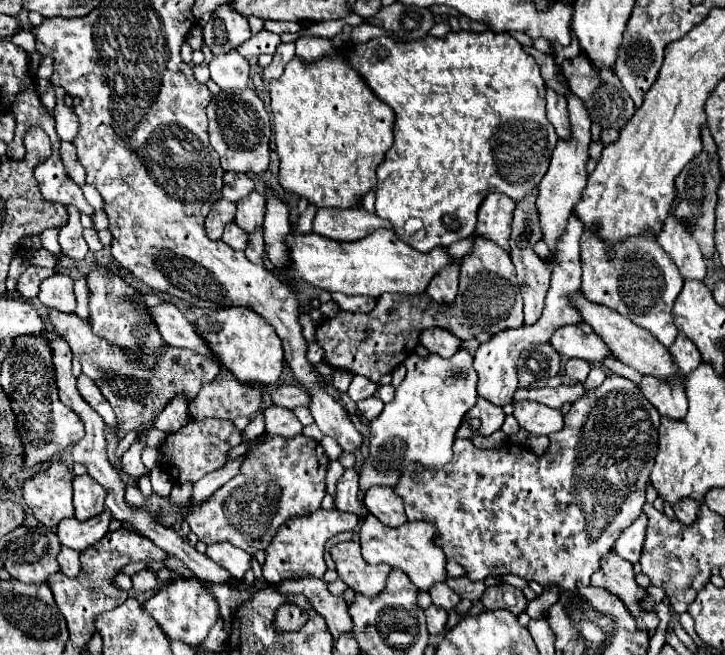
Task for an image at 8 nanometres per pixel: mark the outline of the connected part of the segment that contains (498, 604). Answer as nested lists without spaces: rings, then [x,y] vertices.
[[[499,584],[499,586],[493,586],[493,588],[485,590],[485,594],[481,598],[481,604],[487,610],[505,608],[513,614],[521,614],[527,608],[527,598],[519,588],[515,588],[511,584]]]

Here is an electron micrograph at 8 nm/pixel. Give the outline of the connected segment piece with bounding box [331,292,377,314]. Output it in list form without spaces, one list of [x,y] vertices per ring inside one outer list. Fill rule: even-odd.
[[[332,293],[332,300],[335,300],[341,310],[349,310],[349,312],[369,312],[375,306],[375,298],[365,298],[365,296],[345,296],[343,293]]]

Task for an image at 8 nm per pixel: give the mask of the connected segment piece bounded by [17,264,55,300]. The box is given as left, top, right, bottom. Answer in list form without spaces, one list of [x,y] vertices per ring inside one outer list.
[[[27,266],[27,270],[19,276],[17,280],[17,292],[21,294],[21,298],[25,300],[31,300],[37,296],[37,290],[39,290],[39,284],[53,276],[55,270],[49,270],[49,268],[41,268],[41,266]]]

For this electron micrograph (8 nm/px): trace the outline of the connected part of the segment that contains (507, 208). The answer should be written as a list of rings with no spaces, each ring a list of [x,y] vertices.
[[[489,194],[479,208],[473,234],[485,234],[485,238],[497,242],[497,246],[505,246],[505,250],[509,252],[513,210],[515,202],[507,194]]]

